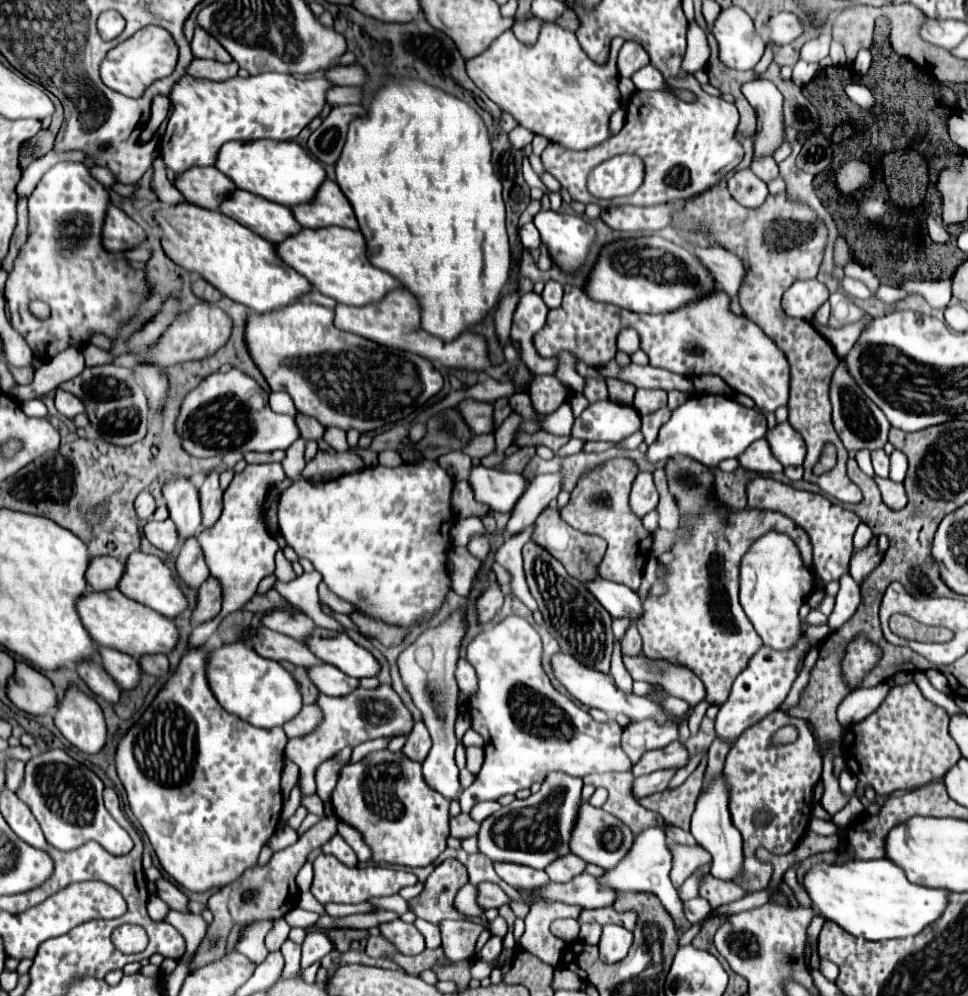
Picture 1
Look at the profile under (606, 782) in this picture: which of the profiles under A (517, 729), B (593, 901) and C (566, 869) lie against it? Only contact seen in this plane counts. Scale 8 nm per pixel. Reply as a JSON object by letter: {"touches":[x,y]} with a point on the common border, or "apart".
{"A":{"touches":[606,772]},"B":"apart","C":"apart"}

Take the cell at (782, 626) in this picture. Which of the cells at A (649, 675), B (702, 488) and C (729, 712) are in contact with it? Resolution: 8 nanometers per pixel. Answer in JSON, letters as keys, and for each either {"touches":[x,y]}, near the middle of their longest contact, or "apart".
{"A":"apart","B":{"touches":[739,575]},"C":{"touches":[783,649]}}

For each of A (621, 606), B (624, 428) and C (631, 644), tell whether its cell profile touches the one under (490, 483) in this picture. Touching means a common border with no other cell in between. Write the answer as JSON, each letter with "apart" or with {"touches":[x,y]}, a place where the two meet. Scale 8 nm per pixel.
{"A":"apart","B":"apart","C":"apart"}

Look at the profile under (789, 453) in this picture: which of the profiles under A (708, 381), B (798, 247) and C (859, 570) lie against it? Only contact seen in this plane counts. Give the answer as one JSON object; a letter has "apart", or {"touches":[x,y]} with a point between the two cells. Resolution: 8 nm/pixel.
{"A":"apart","B":{"touches":[802,439]},"C":"apart"}

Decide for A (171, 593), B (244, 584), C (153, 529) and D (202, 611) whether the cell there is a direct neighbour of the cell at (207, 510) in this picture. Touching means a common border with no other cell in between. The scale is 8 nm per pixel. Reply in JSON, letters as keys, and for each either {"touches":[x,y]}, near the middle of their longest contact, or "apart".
{"A":"apart","B":{"touches":[220,514]},"C":"apart","D":"apart"}

